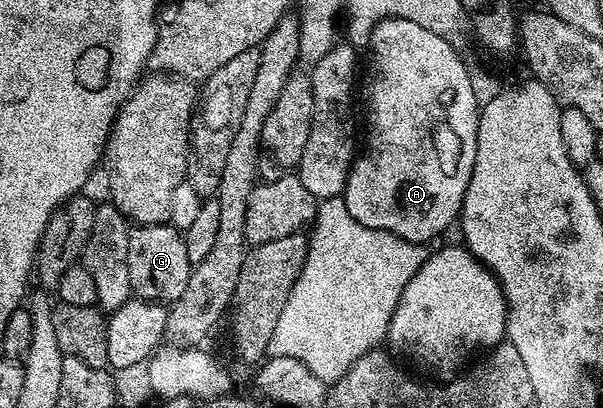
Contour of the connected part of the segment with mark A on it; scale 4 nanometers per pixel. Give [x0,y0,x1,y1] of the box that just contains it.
[343,18,479,245]

